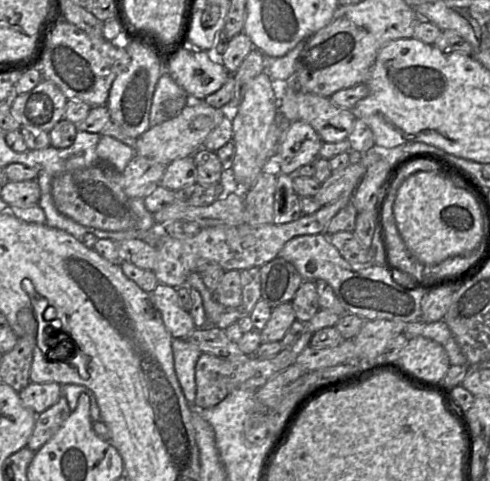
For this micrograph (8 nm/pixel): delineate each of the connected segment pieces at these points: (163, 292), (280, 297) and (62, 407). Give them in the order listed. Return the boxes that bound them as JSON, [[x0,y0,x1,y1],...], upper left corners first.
[[150,284,196,338],[259,257,304,308],[26,396,71,452]]

